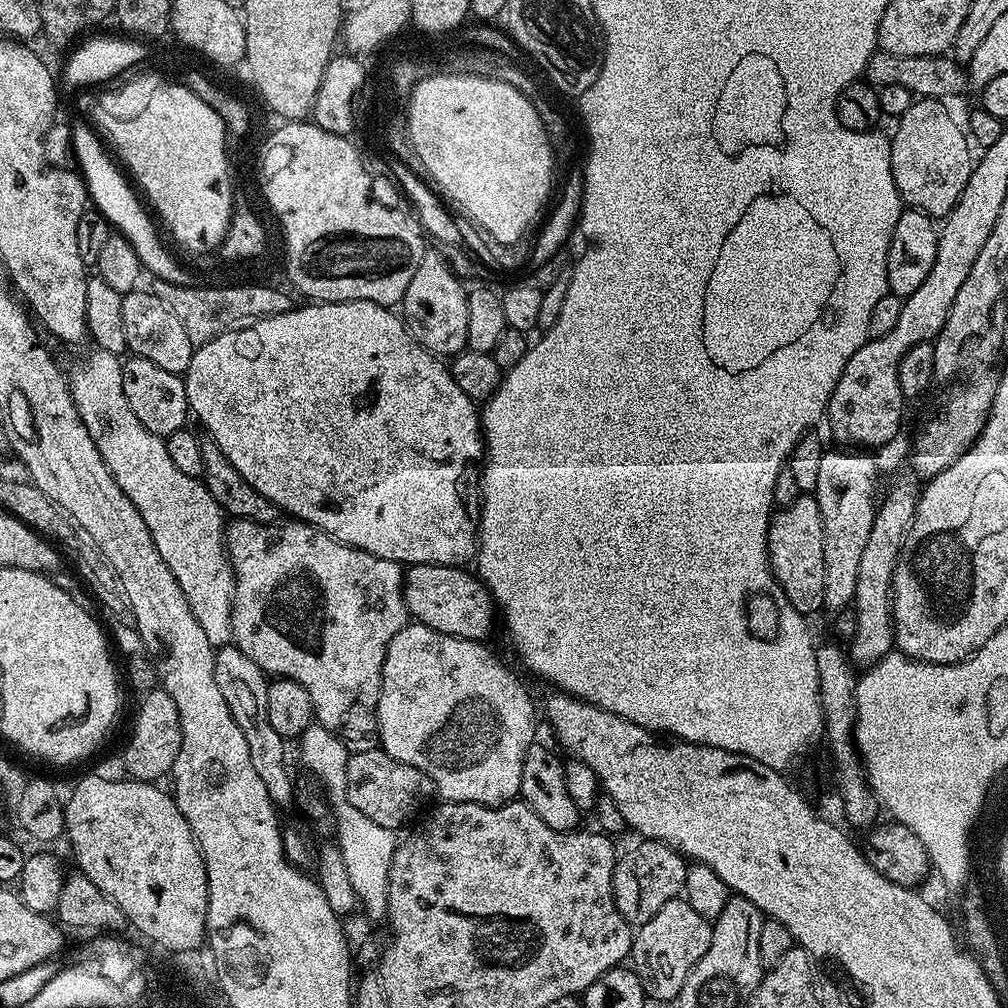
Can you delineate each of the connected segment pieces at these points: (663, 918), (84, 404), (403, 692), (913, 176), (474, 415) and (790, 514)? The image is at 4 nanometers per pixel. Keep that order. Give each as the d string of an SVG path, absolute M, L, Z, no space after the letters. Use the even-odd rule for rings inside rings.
M683 898L666 902L648 922L639 925L639 927L635 929L632 937L630 964L636 976L642 982L645 997L647 997L649 1001L675 1001L677 997L679 997L682 986L686 982L686 978L694 970L698 958L702 958L702 954L706 954L706 950L710 946L711 937L712 925L709 920L702 918L702 914L697 914L694 910L694 906L690 906L687 900Z
M91 350L72 369L67 369L68 386L72 389L74 406L86 426L86 434L94 440L98 454L102 454L102 462L110 470L114 482L122 486L122 494L134 502L138 514L142 514L142 522L146 522L146 530L150 530L150 538L154 538L154 546L158 546L158 554L162 554L162 562L170 566L170 574L178 578L178 586L182 586L182 594L186 594L186 602L198 618L198 626L206 630L206 638L213 648L223 648L232 638L232 595L236 585L236 576L232 573L232 564L228 560L228 550L224 542L226 513L214 502L208 488L195 476L182 474L178 466L174 466L170 454L166 454L165 437L150 434L134 410L130 410L130 402L126 402L126 394L122 390L122 360L120 356L110 354L106 350Z
M409 622L405 624L402 630L398 630L398 634L394 634L394 638L390 642L390 646L386 650L386 658L384 659L384 665L382 666L382 682L380 683L380 693L378 694L378 710L376 711L376 729L380 735L379 747L386 753L390 758L394 758L398 762L402 762L406 766L414 766L418 770L423 768L430 768L430 752L438 752L438 750L446 750L450 754L450 748L452 748L452 760L448 762L448 766L452 766L450 772L446 772L446 780L458 780L458 784L466 784L466 802L471 804L487 804L489 806L499 806L512 801L515 801L520 795L520 787L522 786L522 762L526 758L526 750L530 750L530 746L537 739L536 736L536 712L538 716L538 708L532 705L532 696L528 693L527 688L524 686L523 682L495 656L494 653L488 649L489 645L487 643L481 642L479 640L463 640L457 636L451 636L450 634L442 634L438 630L434 630L430 626L425 624L418 624L415 622Z
M923 98L913 99L910 110L898 118L900 124L896 133L891 133L892 149L890 150L890 166L894 174L896 189L901 201L909 209L917 212L925 212L933 218L943 218L956 207L958 198L966 186L966 182L972 173L974 152L968 149L969 137L965 129L948 113L947 103L938 100L926 100Z
M338 300L335 302L308 302L305 308L293 306L289 312L282 314L274 314L267 316L261 320L251 321L247 326L235 328L233 332L223 332L218 334L210 342L199 345L193 351L190 358L190 366L188 371L183 373L182 379L184 389L186 390L186 398L188 399L188 407L191 415L200 419L202 427L208 431L207 435L218 446L218 450L222 450L222 454L226 454L226 458L230 462L230 466L234 466L234 470L238 470L238 474L242 474L242 478L246 478L246 482L250 482L250 486L254 486L254 490L258 490L258 494L262 494L262 498L266 498L269 502L276 505L281 513L287 514L289 517L303 520L305 524L313 524L315 528L321 528L326 534L330 534L338 542L349 544L355 548L366 550L370 554L374 554L378 558L386 558L393 560L405 566L413 564L451 564L453 566L464 566L475 557L476 545L478 543L478 525L480 523L480 473L482 471L482 461L486 455L484 450L484 433L482 431L482 416L478 411L477 401L471 400L464 391L457 386L452 377L449 365L445 363L439 356L432 355L424 349L416 339L413 338L411 332L408 331L407 324L399 315L396 316L391 307L383 304L375 304L369 300Z
M801 494L793 504L783 510L773 511L772 520L768 523L768 562L786 598L790 598L799 612L811 614L824 608L824 523L815 495Z

